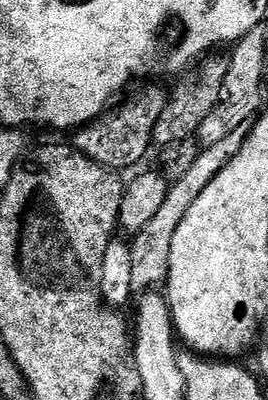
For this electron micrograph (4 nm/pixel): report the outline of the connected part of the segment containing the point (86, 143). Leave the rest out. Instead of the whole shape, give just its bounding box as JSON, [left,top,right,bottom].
[76,87,166,172]

